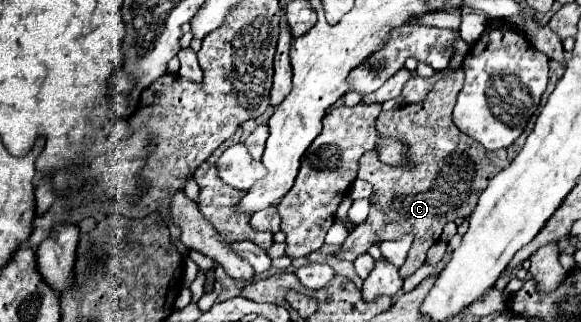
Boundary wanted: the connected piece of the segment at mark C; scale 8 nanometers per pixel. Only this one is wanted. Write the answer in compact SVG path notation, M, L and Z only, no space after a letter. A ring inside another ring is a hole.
M463 69L455 73L455 77L445 77L437 81L425 101L417 105L405 105L393 111L381 111L375 121L379 137L397 137L408 145L407 167L392 167L379 161L379 153L367 151L359 159L357 177L365 179L373 185L371 195L371 211L363 225L355 227L345 243L341 245L335 257L355 261L357 255L367 253L367 243L373 243L373 237L379 239L399 239L407 233L413 235L413 245L407 253L405 263L399 269L403 279L411 277L423 263L425 253L435 241L441 237L441 229L445 223L453 221L455 211L467 211L467 215L475 209L475 203L487 183L509 165L507 151L487 151L479 141L461 133L453 121L453 105L457 93L463 85Z

